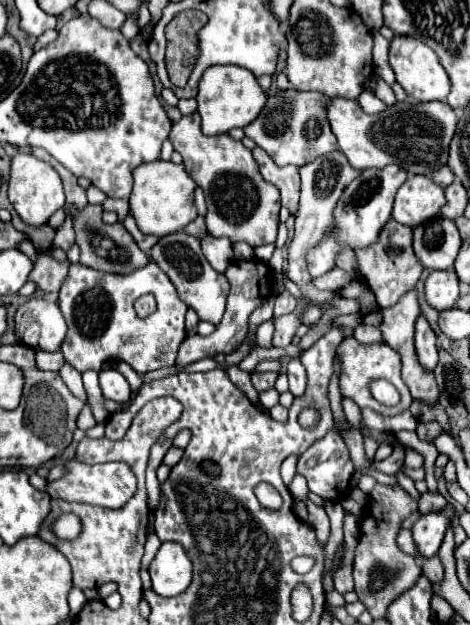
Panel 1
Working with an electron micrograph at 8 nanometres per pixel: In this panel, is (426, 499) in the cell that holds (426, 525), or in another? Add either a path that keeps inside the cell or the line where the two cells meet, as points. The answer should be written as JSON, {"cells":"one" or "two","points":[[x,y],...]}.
{"cells":"two","points":[[422,515],[427,515],[433,512],[442,512],[449,504]]}

